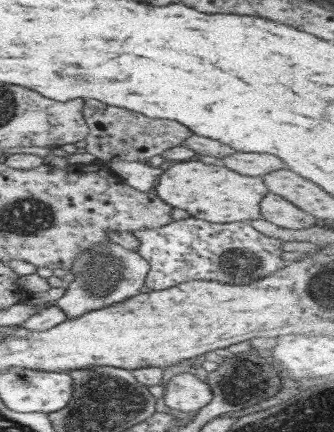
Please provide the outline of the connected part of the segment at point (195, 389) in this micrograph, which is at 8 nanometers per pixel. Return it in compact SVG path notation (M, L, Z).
M181 373L169 379L165 384L162 399L169 409L181 413L198 411L211 401L211 389L191 373Z

